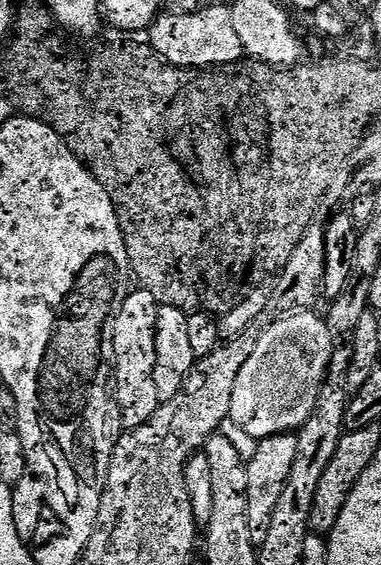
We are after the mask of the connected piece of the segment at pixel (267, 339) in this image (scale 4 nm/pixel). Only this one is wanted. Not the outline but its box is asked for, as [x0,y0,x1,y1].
[230,310,332,441]

